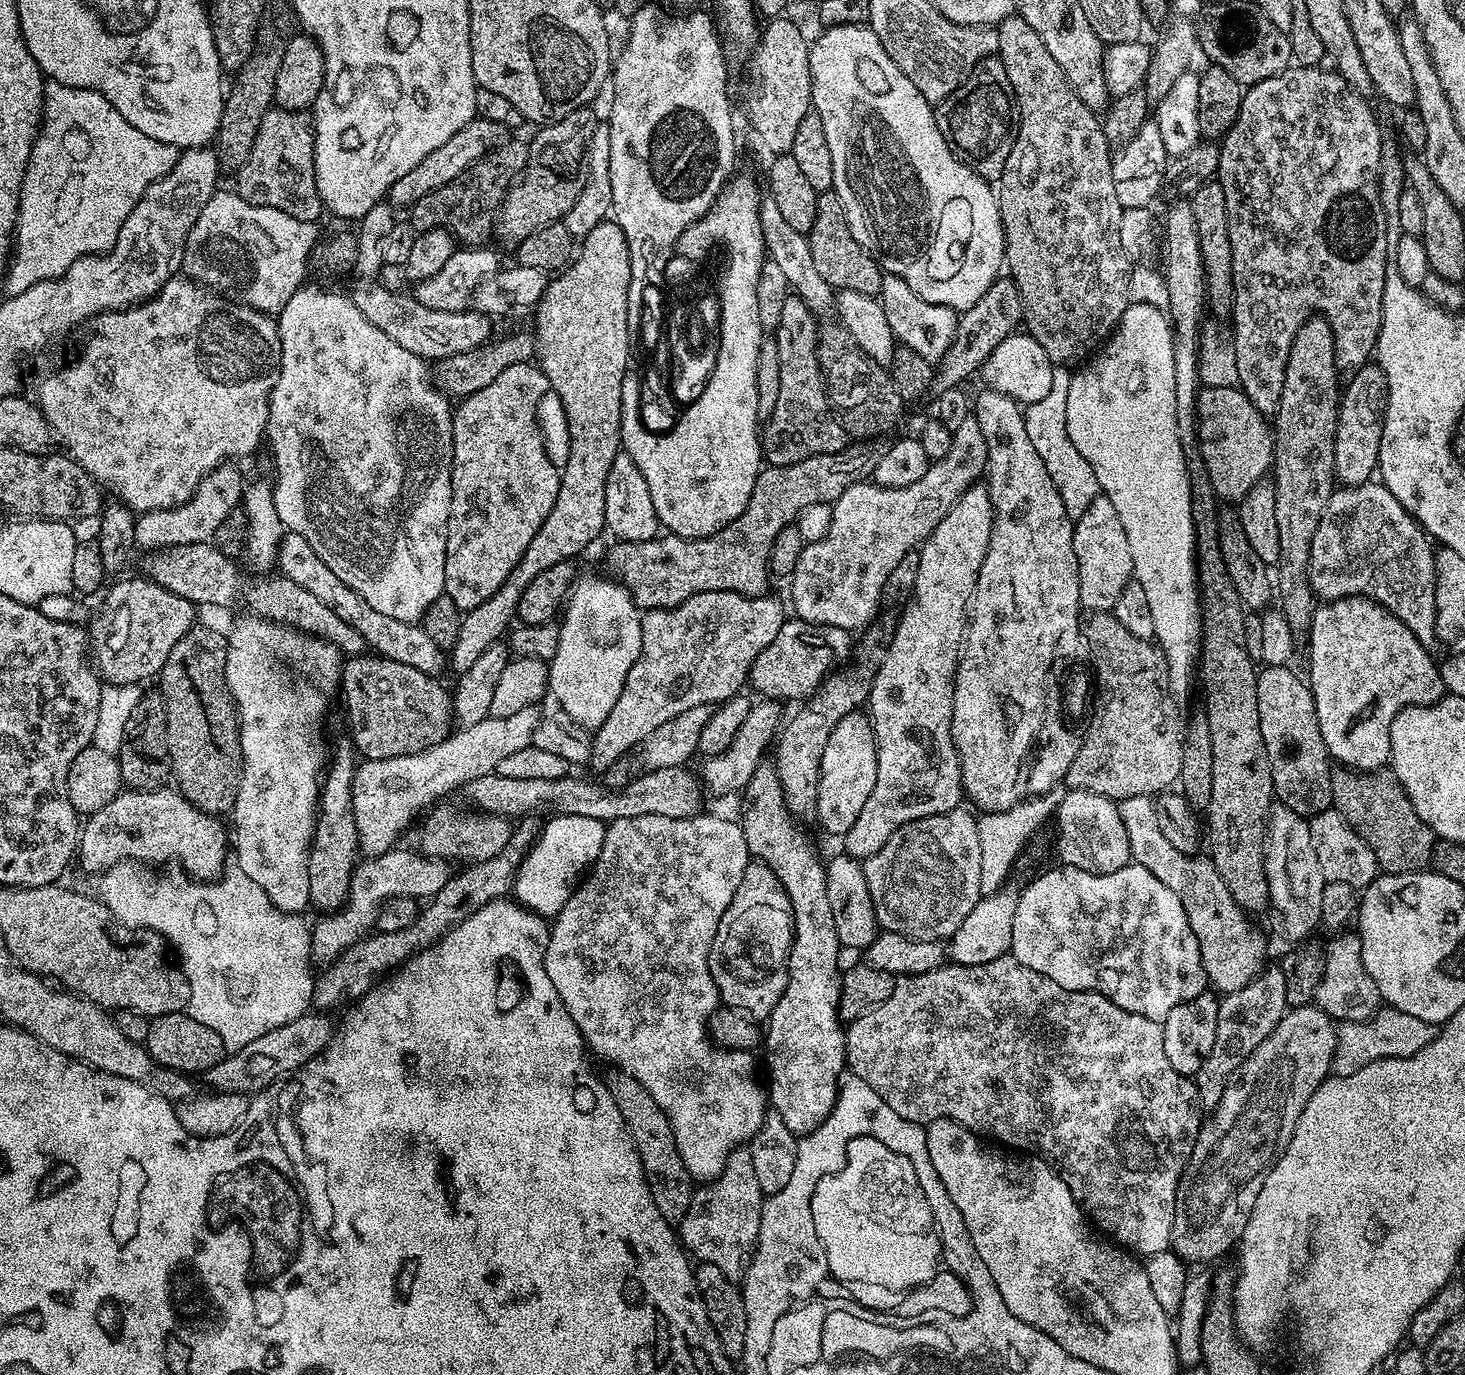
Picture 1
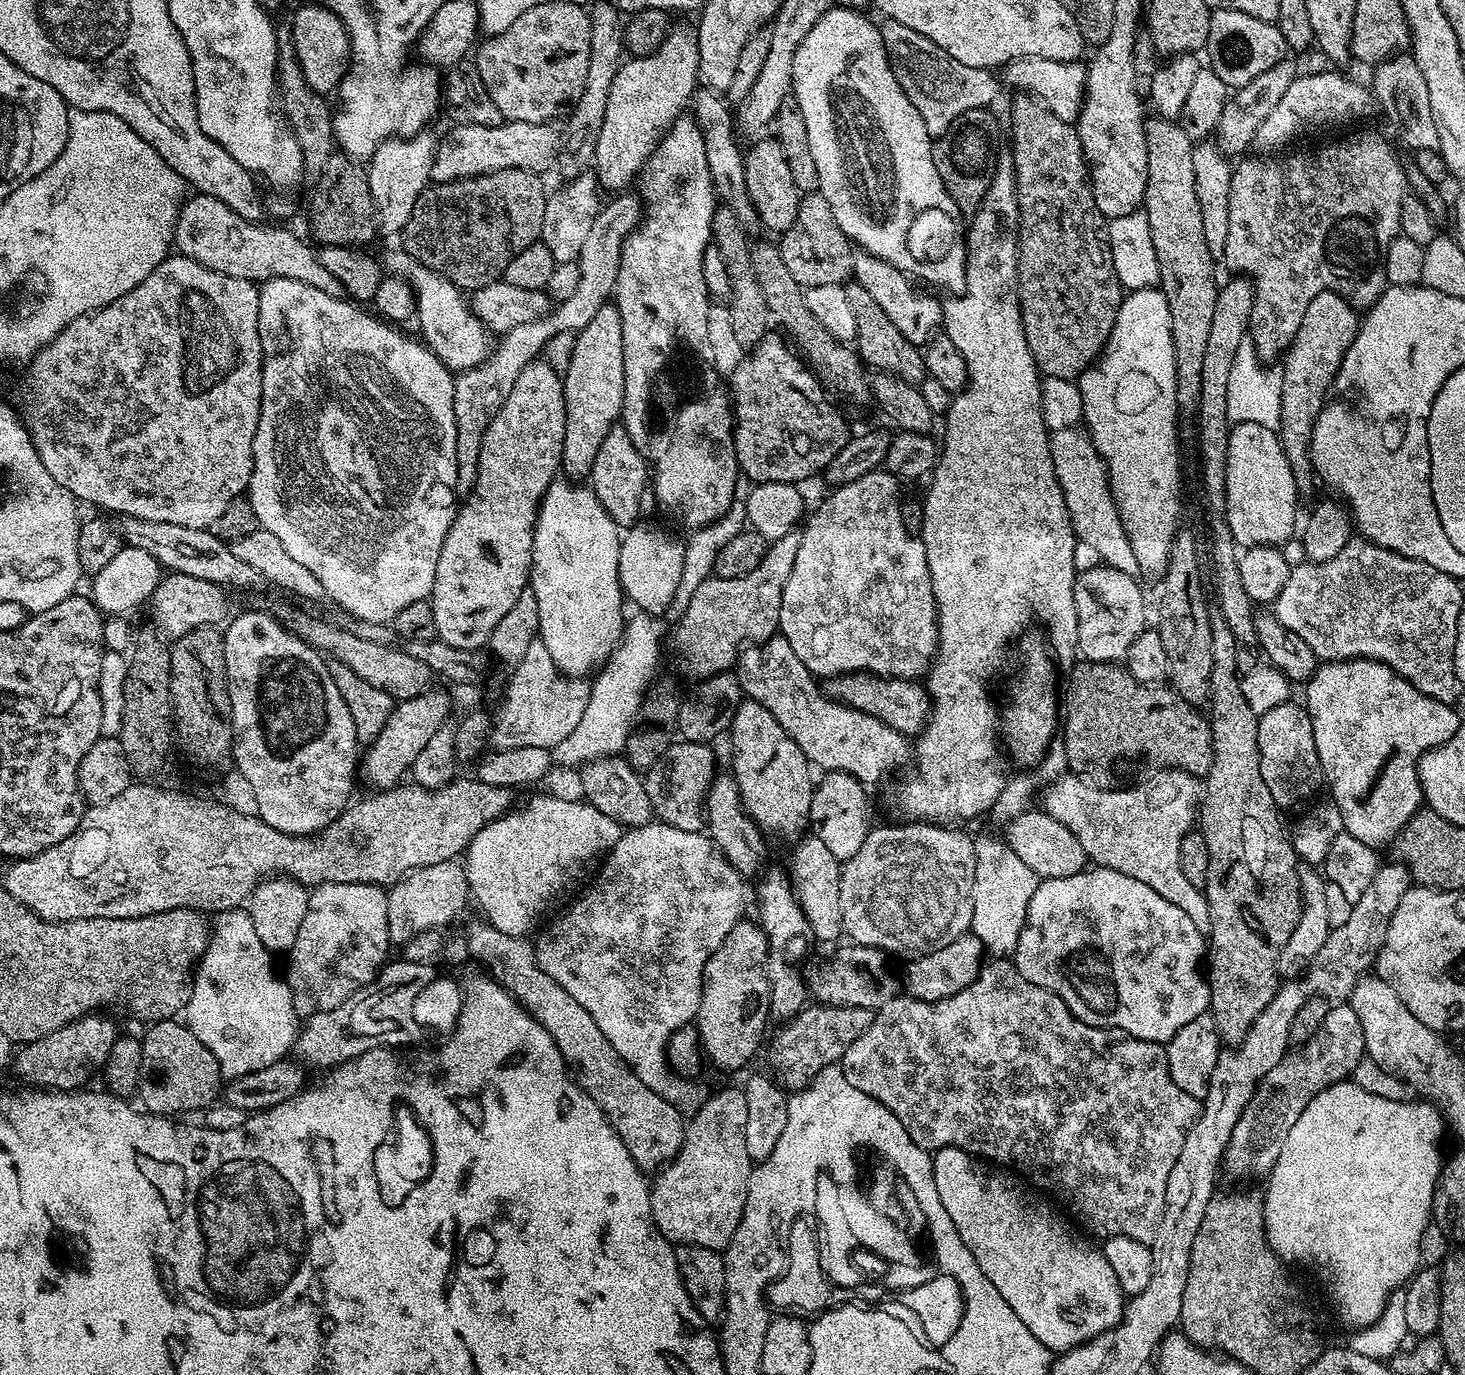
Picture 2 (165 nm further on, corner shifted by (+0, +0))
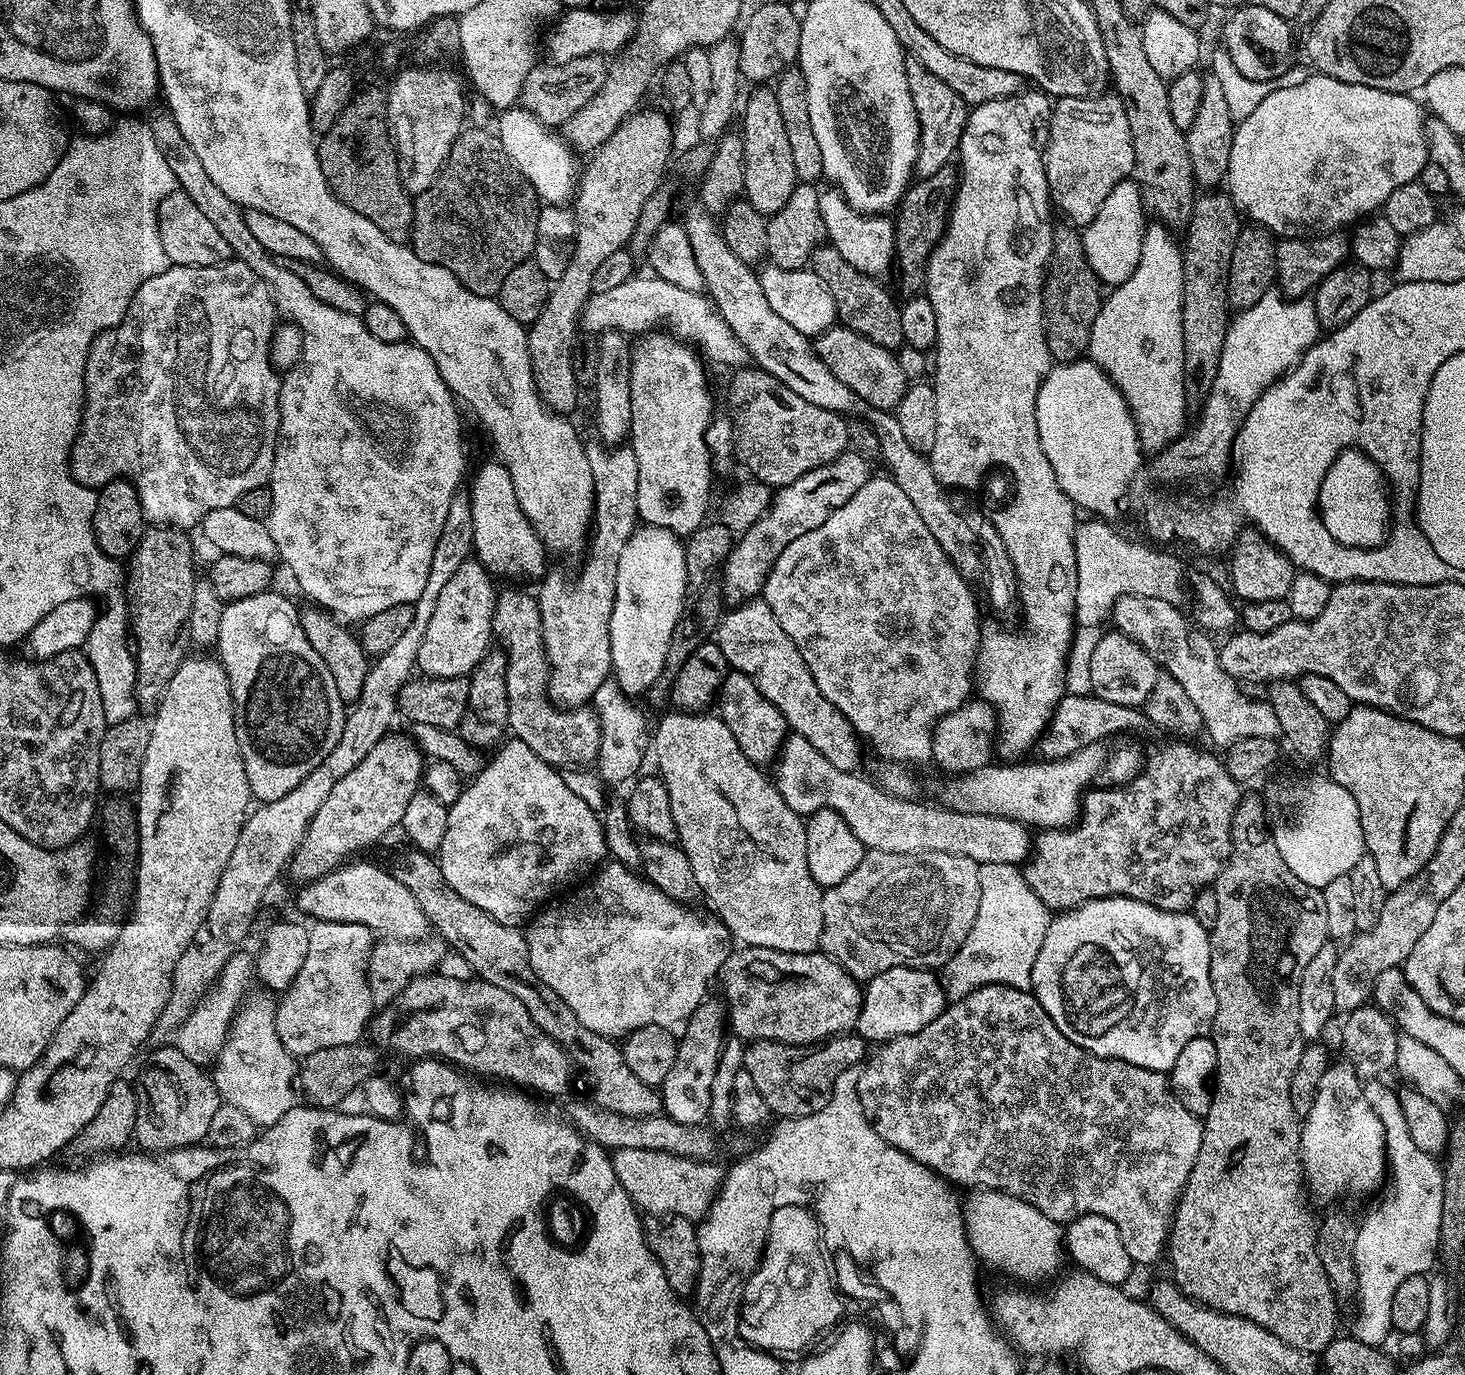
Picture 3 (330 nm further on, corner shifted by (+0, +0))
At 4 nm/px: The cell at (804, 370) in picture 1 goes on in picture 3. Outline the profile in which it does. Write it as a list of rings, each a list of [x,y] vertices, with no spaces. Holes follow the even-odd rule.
[[[757,368],[739,369],[730,384],[730,415],[736,432],[736,454],[757,481],[769,486],[794,482],[802,474],[838,458],[849,447],[849,421],[840,413],[823,410],[795,394],[780,380]]]

